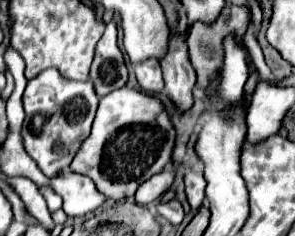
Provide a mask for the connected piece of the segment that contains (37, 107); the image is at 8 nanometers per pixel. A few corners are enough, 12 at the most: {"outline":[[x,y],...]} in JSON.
{"outline":[[43,70],[23,94],[25,152],[47,178],[91,132],[91,82]]}

